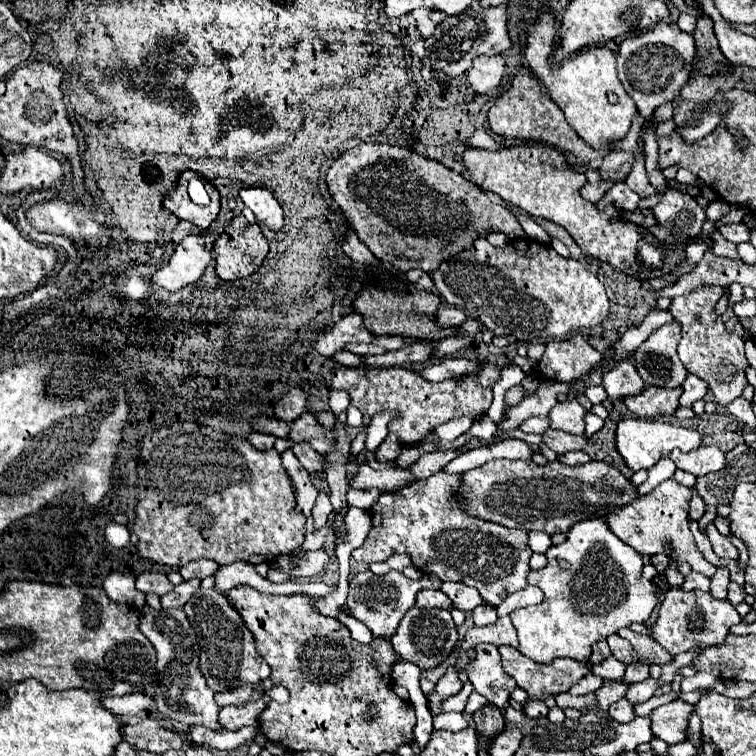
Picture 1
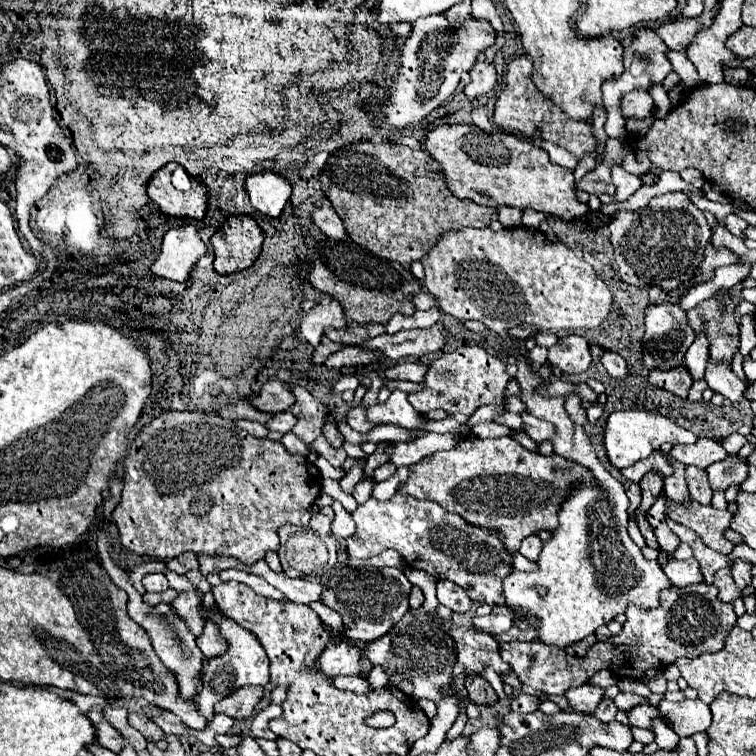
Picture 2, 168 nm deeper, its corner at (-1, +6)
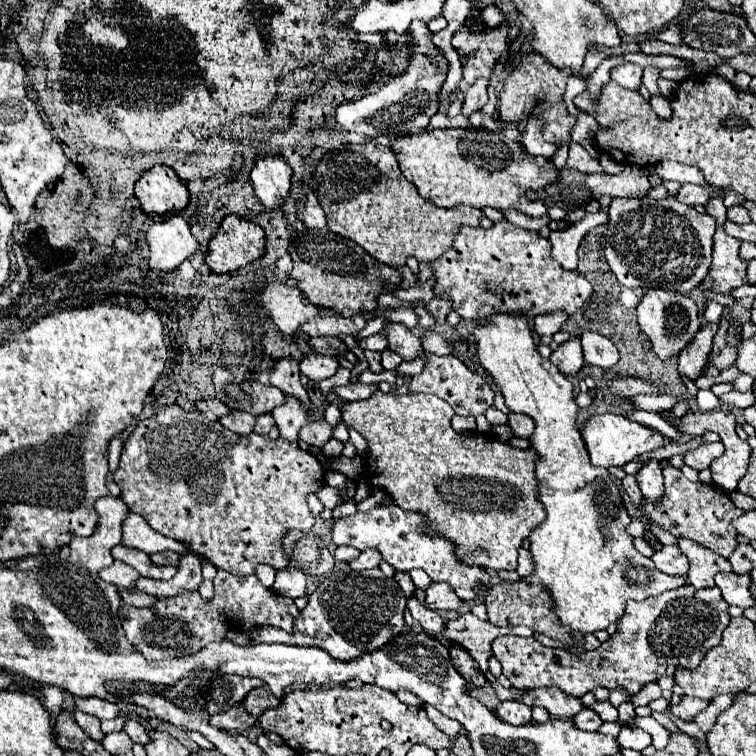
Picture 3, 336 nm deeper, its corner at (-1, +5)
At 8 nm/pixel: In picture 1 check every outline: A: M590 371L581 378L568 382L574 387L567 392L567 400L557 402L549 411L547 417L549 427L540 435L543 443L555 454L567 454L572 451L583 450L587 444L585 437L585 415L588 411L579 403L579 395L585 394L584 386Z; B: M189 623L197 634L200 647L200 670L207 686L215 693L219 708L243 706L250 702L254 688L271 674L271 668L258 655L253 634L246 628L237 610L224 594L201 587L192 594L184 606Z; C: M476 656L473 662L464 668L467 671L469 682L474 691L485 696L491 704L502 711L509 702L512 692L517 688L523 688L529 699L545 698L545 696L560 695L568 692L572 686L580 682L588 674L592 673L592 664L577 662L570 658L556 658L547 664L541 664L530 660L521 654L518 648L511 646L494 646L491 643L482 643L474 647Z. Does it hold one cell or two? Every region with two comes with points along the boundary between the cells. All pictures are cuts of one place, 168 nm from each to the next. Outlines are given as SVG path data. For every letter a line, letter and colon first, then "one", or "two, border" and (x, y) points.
A: two, border (549, 427), (574, 435), (584, 435)
B: two, border (254, 686), (245, 683), (230, 690), (215, 693)
C: two, border (498, 646), (497, 649), (502, 667), (517, 685)

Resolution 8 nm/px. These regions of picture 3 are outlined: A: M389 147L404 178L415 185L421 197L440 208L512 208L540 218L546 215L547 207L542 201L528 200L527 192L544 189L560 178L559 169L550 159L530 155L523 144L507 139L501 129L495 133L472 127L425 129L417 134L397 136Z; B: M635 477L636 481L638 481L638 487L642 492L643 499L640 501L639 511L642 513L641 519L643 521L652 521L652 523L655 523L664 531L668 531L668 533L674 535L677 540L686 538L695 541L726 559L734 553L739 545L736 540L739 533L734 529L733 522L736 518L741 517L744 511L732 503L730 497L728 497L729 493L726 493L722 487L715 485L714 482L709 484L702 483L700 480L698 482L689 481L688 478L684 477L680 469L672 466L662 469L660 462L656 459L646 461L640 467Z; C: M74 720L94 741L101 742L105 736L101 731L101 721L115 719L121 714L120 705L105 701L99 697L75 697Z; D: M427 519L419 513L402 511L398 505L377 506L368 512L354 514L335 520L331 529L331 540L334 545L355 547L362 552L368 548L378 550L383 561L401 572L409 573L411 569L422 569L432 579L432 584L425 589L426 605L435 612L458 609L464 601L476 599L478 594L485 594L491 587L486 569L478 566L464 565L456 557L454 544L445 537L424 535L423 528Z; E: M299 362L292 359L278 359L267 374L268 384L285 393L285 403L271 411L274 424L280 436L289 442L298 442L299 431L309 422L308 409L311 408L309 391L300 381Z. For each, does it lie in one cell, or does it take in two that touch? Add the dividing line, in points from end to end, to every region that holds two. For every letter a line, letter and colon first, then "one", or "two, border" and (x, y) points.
A: one
B: two, border (663, 469), (662, 496), (656, 503), (643, 498)
C: two, border (75, 710), (79, 709), (93, 714), (100, 721)
D: two, border (432, 582), (447, 582), (454, 593), (463, 601)
E: two, border (285, 395), (293, 394), (307, 409)

